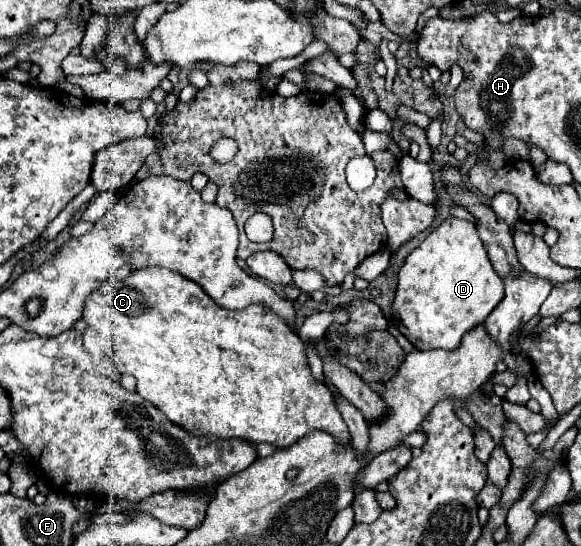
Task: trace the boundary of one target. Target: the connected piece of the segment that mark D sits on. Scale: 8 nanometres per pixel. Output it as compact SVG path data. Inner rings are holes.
M448 218L432 234L428 234L428 238L416 250L410 252L404 266L396 272L396 292L390 306L390 316L396 318L396 322L402 326L404 336L418 350L430 348L454 350L458 348L462 336L468 330L486 320L486 316L498 306L502 296L504 296L502 278L490 266L488 254L482 246L476 226L468 220Z

